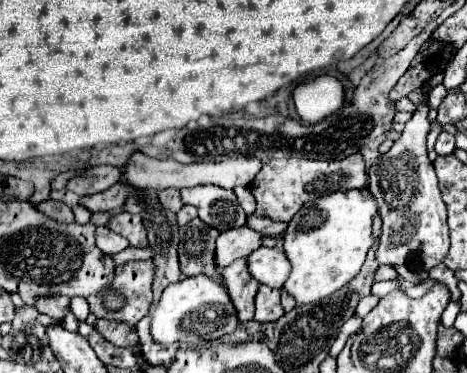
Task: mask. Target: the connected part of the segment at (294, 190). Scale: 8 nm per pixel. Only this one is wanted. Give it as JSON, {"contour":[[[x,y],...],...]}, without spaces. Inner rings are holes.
{"contour":[[[353,153],[345,159],[315,161],[315,159],[271,159],[267,161],[251,183],[251,193],[257,199],[257,215],[273,221],[289,221],[303,203],[331,195],[335,191],[363,189],[367,181],[367,167],[361,153]]]}

